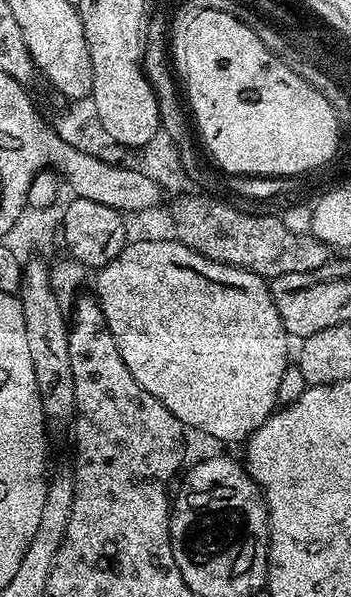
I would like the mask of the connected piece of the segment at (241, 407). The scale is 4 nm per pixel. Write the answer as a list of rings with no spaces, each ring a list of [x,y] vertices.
[[[142,237],[137,241],[138,243],[126,242],[125,246],[121,248],[121,252],[96,272],[95,298],[101,312],[103,326],[117,346],[123,365],[127,367],[133,380],[144,389],[145,394],[162,403],[188,430],[190,427],[193,431],[202,431],[203,434],[210,435],[211,438],[218,439],[221,443],[244,444],[249,436],[258,427],[264,425],[270,415],[274,414],[275,408],[278,406],[279,385],[283,381],[286,366],[291,359],[290,340],[286,336],[283,321],[275,309],[270,284],[254,272],[209,260],[179,243],[149,240]]]

